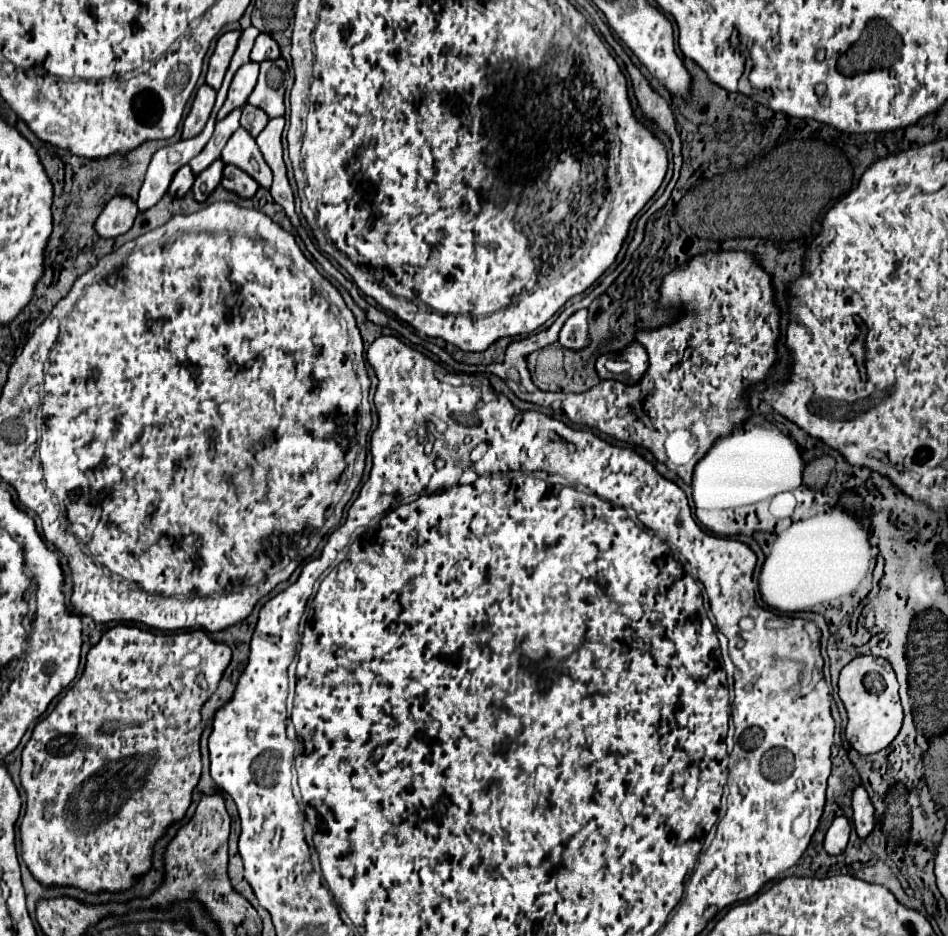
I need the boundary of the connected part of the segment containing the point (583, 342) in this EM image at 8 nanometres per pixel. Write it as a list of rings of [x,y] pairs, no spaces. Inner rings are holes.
[[[580,309],[576,311],[562,327],[560,331],[560,345],[566,349],[584,349],[590,343],[590,333],[588,333],[588,321],[586,321],[588,311]]]

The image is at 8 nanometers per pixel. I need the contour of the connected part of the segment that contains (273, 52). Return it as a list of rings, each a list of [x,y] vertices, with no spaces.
[[[260,33],[254,47],[252,47],[252,53],[250,53],[250,61],[254,63],[262,63],[262,61],[276,61],[280,57],[280,47],[278,43],[266,35],[266,33]]]

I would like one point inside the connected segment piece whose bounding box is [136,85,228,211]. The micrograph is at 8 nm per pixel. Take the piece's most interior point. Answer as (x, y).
(166, 161)

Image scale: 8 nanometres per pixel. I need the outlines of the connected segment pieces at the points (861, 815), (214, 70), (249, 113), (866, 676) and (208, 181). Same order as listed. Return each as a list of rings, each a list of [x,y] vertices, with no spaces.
[[[862,785],[856,787],[852,795],[852,809],[854,809],[854,829],[860,839],[866,839],[876,825],[876,817],[874,817],[874,807],[870,803],[870,797]]]
[[[230,31],[230,33],[224,33],[218,43],[216,43],[216,49],[210,57],[210,65],[208,65],[208,73],[206,73],[206,83],[212,87],[212,89],[220,89],[222,85],[222,79],[224,79],[224,73],[230,65],[230,59],[236,51],[236,43],[240,39],[240,31]]]
[[[244,105],[242,107],[242,119],[240,119],[242,127],[252,135],[252,137],[258,137],[258,133],[266,127],[268,123],[268,115],[258,109],[258,107],[252,107],[252,105]]]
[[[860,655],[852,659],[840,673],[838,695],[848,711],[846,739],[860,755],[878,753],[896,739],[904,713],[898,697],[898,681],[886,659],[874,655]]]
[[[218,159],[218,161],[214,161],[206,171],[202,171],[200,175],[196,175],[192,193],[194,193],[194,199],[196,199],[198,203],[204,203],[204,201],[208,199],[208,195],[220,185],[222,169],[224,169],[224,163]]]

